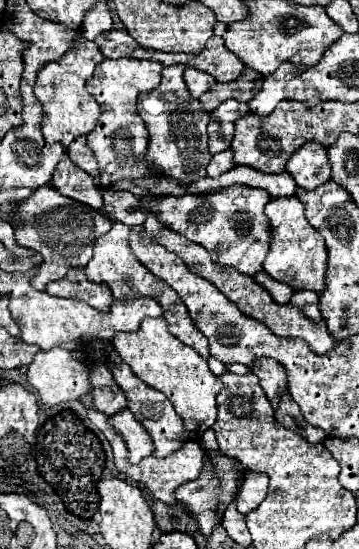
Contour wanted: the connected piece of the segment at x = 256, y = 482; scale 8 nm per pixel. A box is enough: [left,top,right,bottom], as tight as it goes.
[238,472,268,514]

